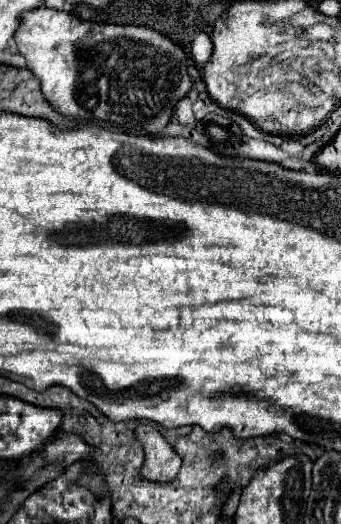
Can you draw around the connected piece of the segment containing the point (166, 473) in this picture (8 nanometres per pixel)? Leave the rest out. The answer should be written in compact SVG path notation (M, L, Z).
M139 426L137 438L145 446L145 462L139 476L149 482L171 482L181 468L181 458L177 452L153 426Z

